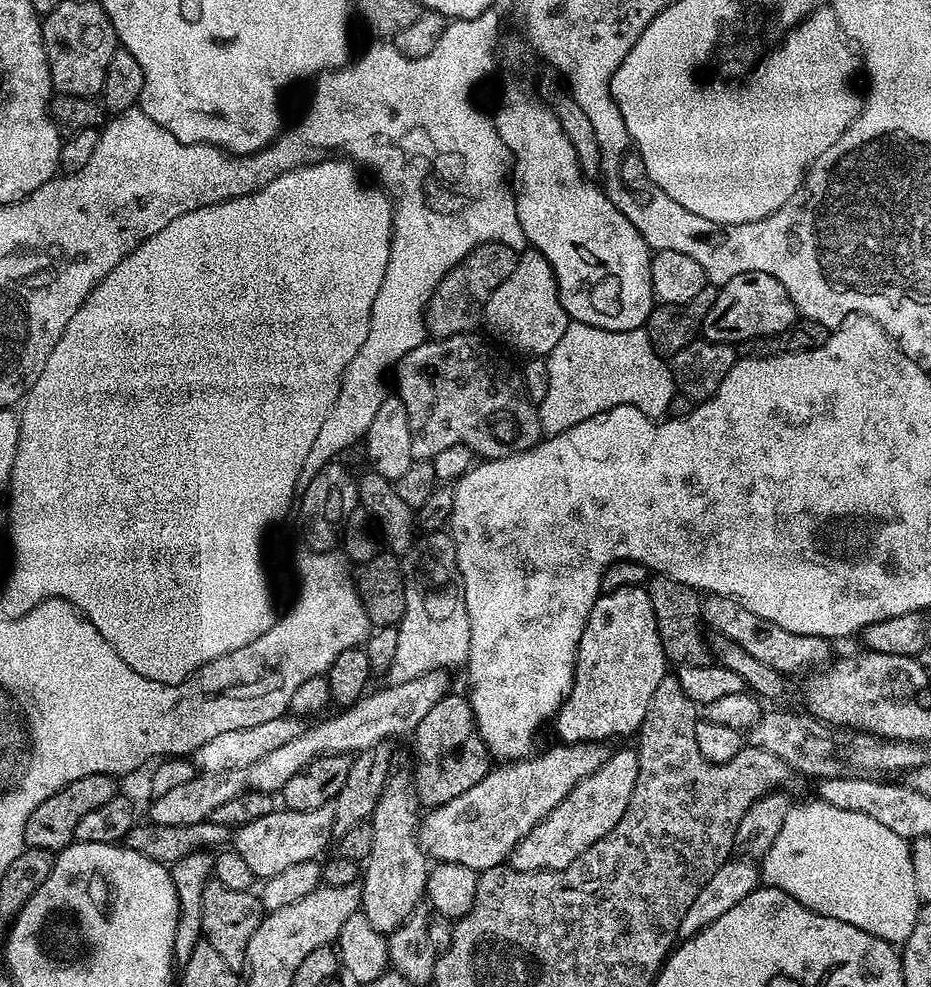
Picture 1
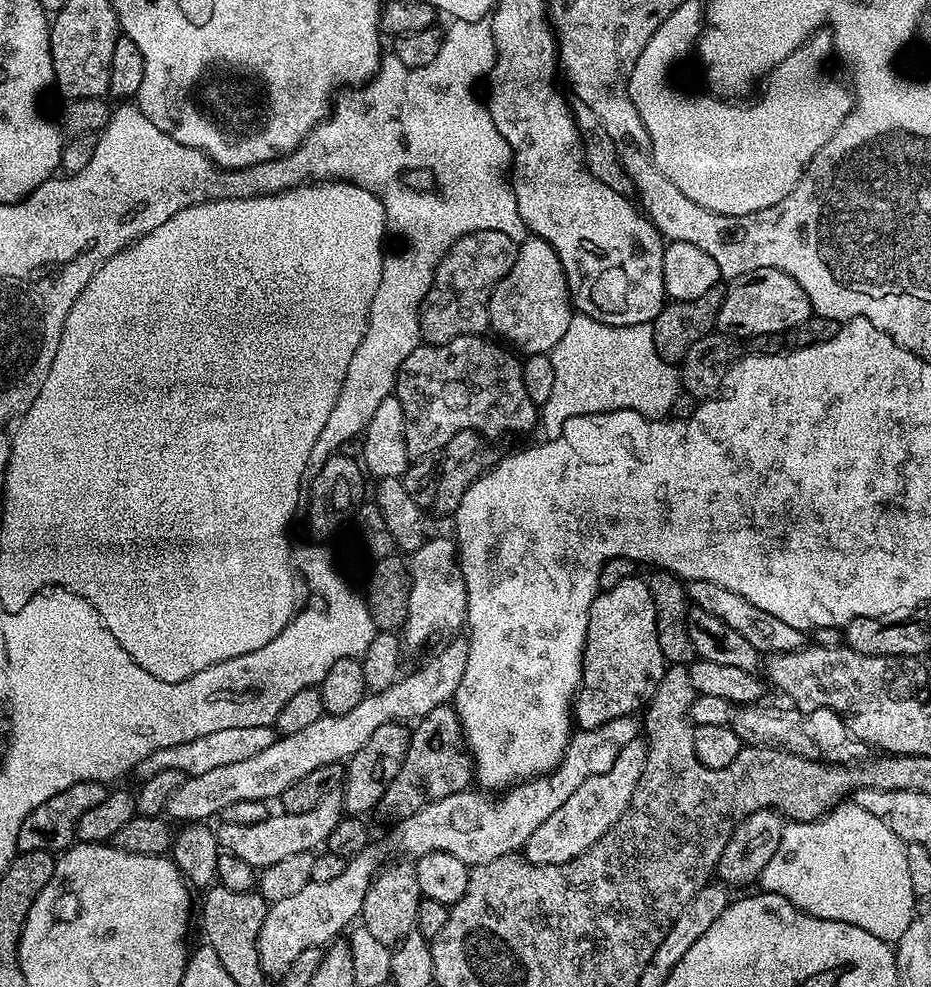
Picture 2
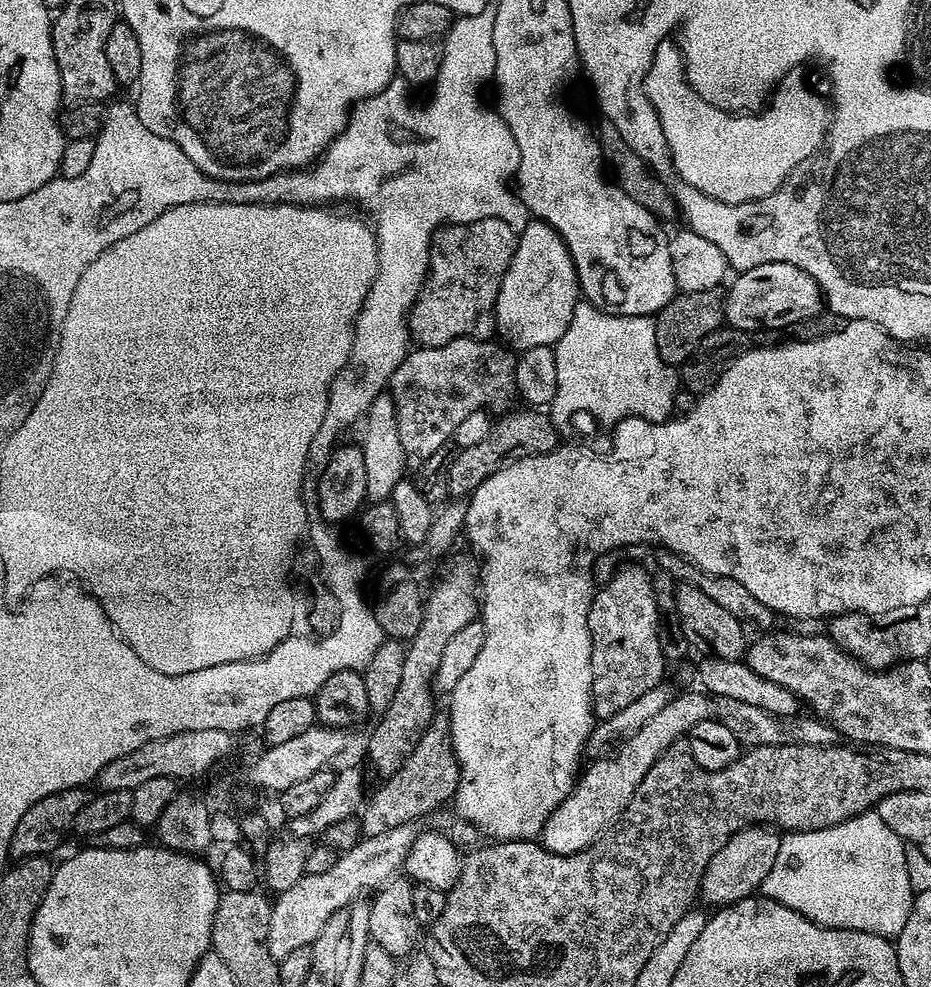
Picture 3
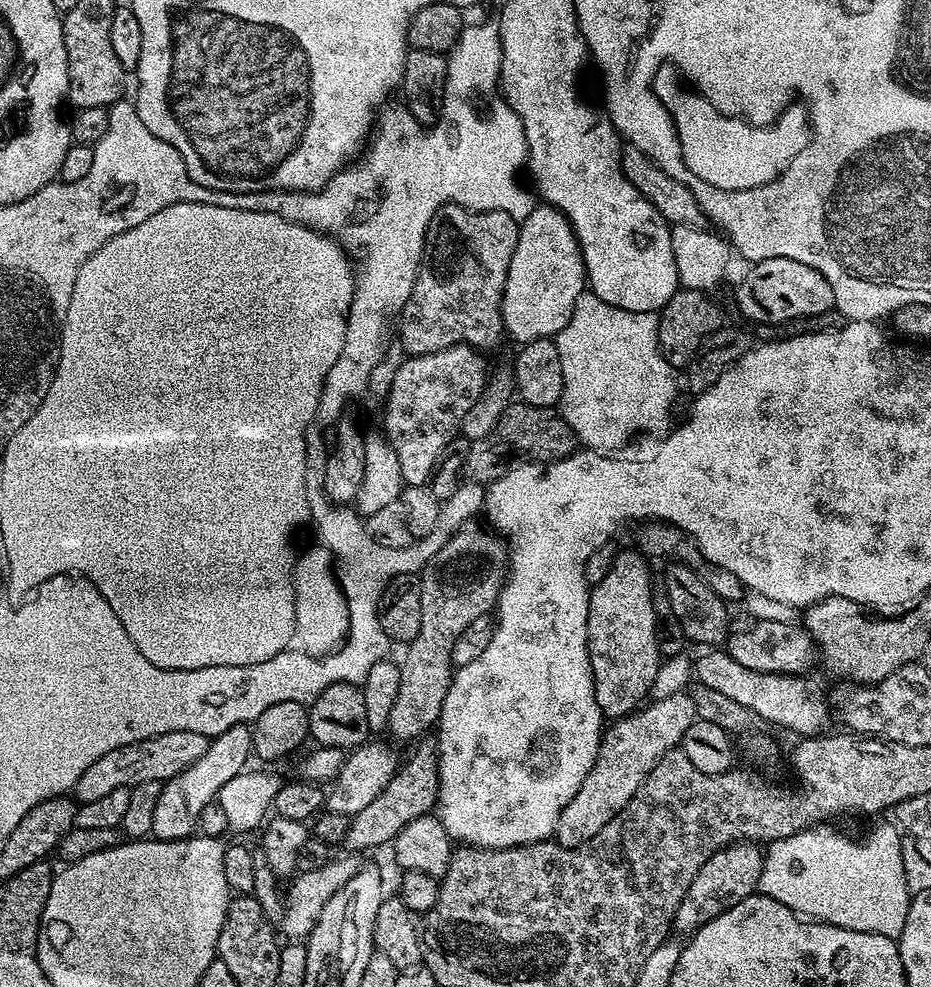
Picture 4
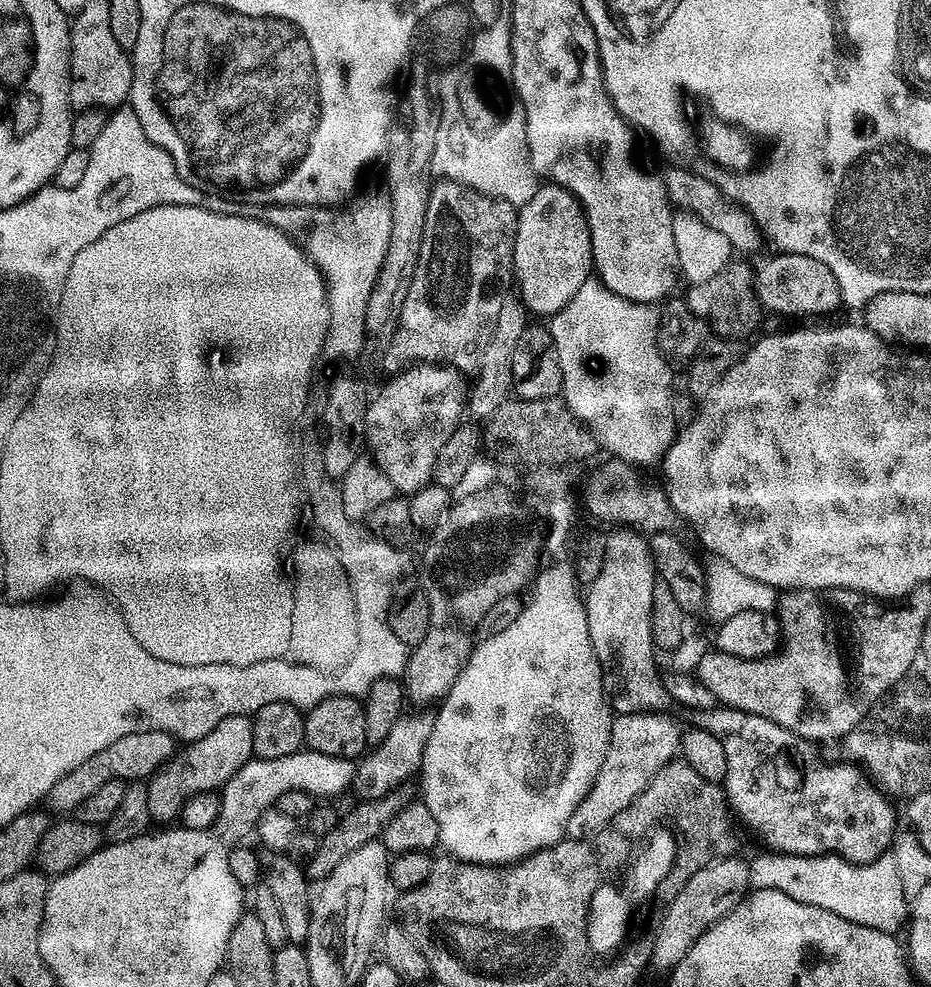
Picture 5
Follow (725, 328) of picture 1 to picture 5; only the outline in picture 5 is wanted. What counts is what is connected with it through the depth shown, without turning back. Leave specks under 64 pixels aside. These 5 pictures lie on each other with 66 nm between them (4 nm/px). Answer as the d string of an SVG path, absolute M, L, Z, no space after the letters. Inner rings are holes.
M781 252L772 257L754 272L755 296L765 313L777 312L780 316L824 316L827 312L837 311L841 307L838 278L830 274L830 266L822 266L809 256Z

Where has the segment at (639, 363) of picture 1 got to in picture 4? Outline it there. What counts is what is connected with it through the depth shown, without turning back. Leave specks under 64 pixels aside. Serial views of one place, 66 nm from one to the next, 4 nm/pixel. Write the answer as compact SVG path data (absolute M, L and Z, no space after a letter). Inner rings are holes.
M585 290L577 298L570 314L570 322L566 322L566 326L554 339L558 358L562 362L564 383L558 412L568 424L572 435L585 449L612 454L615 453L612 452L615 448L622 447L631 436L636 436L639 432L663 433L669 427L672 403L676 400L677 373L660 353L659 321L659 315L655 312L631 312L610 306L610 302L602 302L602 298L590 290Z

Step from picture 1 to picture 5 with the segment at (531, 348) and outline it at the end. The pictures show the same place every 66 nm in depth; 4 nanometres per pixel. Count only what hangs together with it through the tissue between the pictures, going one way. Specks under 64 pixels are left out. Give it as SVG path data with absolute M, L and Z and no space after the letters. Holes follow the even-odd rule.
M551 182L545 184L544 189L541 187L533 192L528 202L519 205L512 271L515 287L520 287L519 303L529 313L551 318L567 306L574 294L578 294L582 282L593 275L594 265L584 207L571 192Z

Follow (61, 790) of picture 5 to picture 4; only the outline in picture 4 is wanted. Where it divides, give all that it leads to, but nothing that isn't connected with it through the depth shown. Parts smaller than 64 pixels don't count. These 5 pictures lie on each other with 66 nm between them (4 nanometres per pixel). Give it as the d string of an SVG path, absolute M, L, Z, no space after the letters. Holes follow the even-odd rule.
M174 730L170 734L158 734L154 738L146 738L142 742L118 746L114 750L110 750L110 754L102 754L102 758L98 758L98 762L86 766L82 778L78 778L74 789L75 799L80 804L95 802L97 798L103 798L105 794L110 794L110 790L134 788L142 782L154 782L156 780L163 782L174 778L174 774L180 774L182 770L186 770L186 766L193 764L208 749L208 742L209 737L202 734L194 734L190 730Z

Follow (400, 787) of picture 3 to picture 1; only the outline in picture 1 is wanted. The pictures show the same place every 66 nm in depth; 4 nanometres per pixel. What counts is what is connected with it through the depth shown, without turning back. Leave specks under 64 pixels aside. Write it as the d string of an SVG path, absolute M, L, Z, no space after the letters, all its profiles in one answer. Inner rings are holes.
M449 694L443 696L426 713L426 718L422 718L422 722L418 722L414 739L416 739L416 756L420 759L420 765L417 766L416 772L414 771L414 791L420 797L421 805L433 809L440 804L450 802L454 798L458 798L460 794L466 794L466 790L470 790L472 786L478 786L478 782L482 782L482 778L488 776L490 753L476 728L476 715L472 713L472 704L467 695Z

